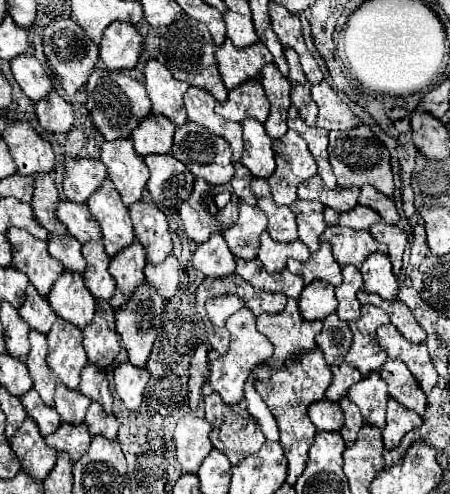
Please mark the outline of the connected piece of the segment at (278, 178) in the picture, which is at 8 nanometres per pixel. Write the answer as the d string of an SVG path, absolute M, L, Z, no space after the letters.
M292 129L286 137L272 143L276 155L276 171L268 177L274 203L292 205L298 195L296 189L302 181L316 175L316 161L308 151L308 145Z

